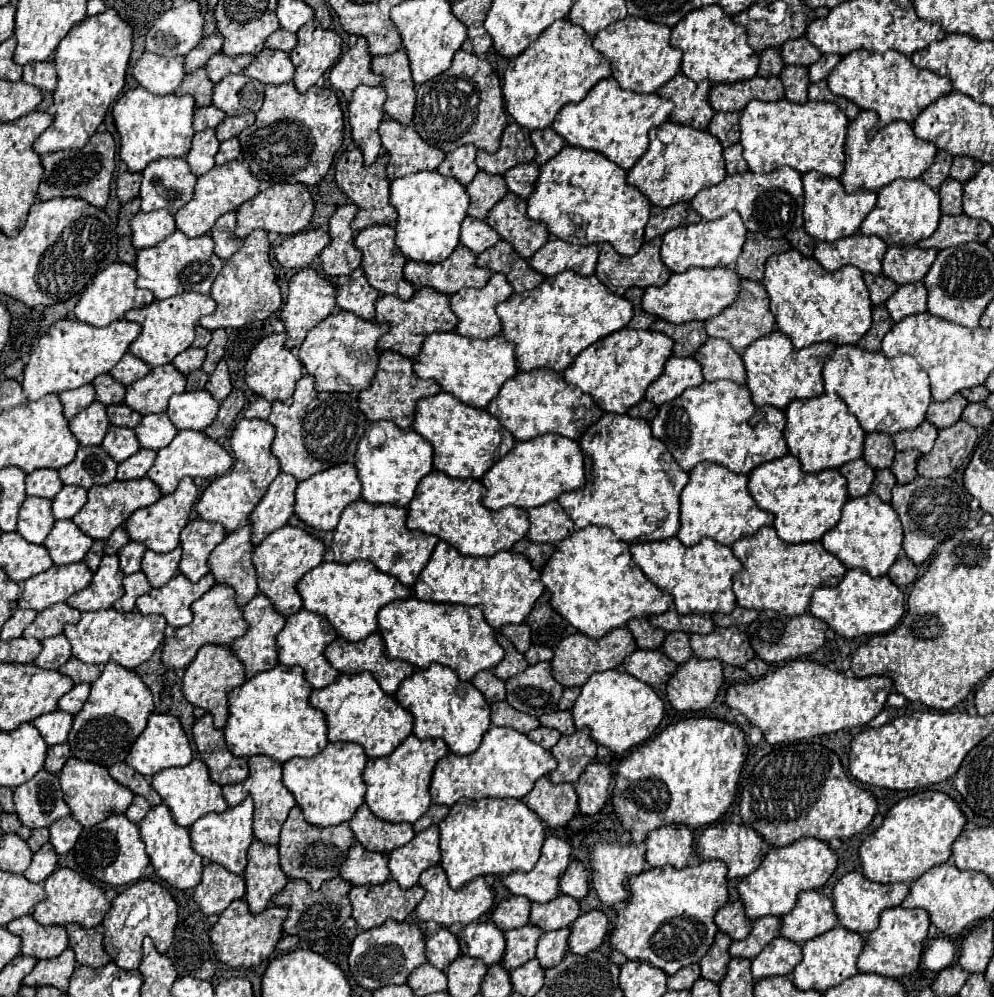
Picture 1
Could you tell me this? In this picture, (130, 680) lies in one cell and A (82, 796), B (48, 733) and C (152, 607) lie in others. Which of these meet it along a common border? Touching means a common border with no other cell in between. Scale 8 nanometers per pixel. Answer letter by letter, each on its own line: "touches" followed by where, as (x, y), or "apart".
A: touches (89, 761)
B: touches (70, 728)
C: apart

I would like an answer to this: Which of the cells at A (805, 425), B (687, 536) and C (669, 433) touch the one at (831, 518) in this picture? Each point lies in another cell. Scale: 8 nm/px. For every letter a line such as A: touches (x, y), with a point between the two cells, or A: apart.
A: touches (809, 472)
B: touches (757, 503)
C: touches (768, 461)

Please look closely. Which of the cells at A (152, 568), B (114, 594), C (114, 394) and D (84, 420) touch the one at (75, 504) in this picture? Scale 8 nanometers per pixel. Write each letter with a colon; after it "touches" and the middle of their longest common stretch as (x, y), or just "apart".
A: apart
B: apart
C: apart
D: apart

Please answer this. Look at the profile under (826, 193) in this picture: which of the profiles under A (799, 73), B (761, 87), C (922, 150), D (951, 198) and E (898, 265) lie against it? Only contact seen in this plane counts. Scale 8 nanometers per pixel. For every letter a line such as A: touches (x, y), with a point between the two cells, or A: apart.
A: apart
B: apart
C: touches (856, 190)
D: apart
E: apart

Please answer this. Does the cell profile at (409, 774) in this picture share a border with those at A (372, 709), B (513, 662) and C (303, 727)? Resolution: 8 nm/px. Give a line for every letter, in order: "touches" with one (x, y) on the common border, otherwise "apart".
A: touches (392, 750)
B: apart
C: apart

